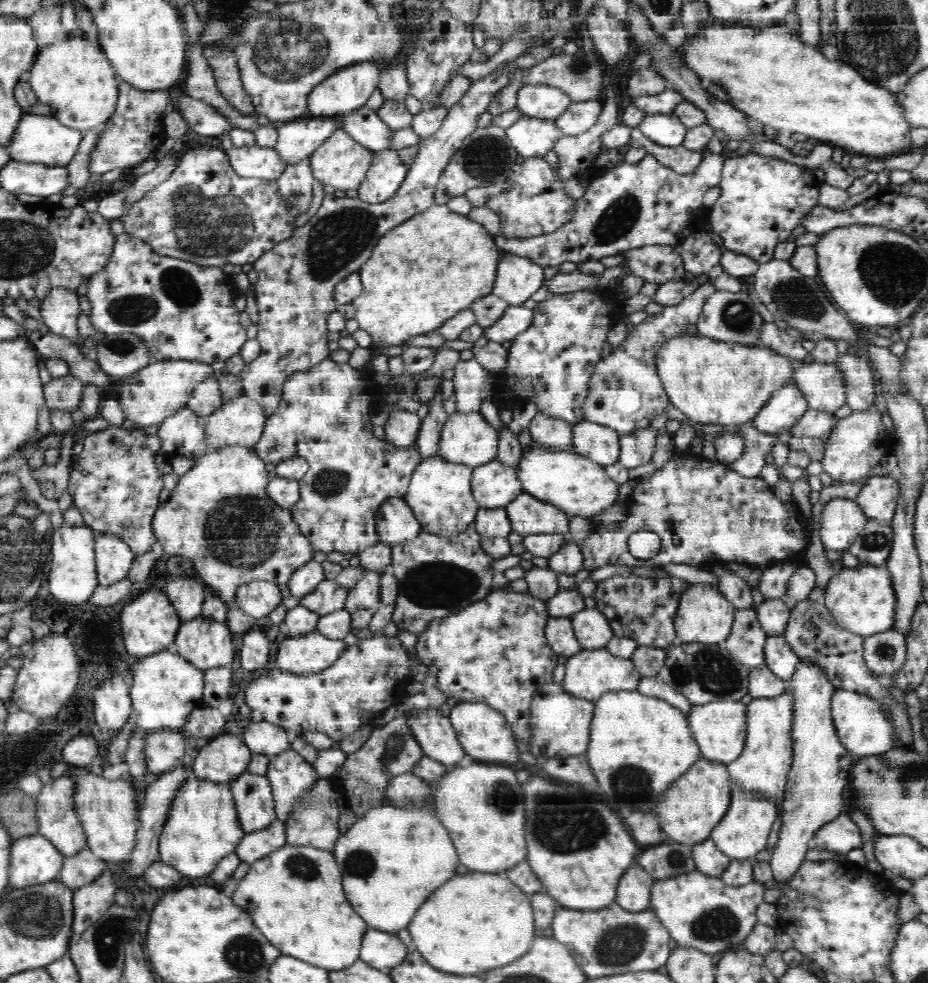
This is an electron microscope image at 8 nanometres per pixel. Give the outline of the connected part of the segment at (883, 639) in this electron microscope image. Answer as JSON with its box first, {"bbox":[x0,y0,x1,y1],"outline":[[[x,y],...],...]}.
{"bbox":[863,630,905,677],"outline":[[[894,630],[863,637],[863,657],[875,675],[893,677],[905,661],[905,635]]]}

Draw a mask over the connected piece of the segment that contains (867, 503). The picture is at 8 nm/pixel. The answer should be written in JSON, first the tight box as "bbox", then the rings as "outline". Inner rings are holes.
{"bbox":[856,475,900,526],"outline":[[[873,475],[862,486],[856,502],[870,519],[891,526],[900,494],[900,483],[890,475]]]}

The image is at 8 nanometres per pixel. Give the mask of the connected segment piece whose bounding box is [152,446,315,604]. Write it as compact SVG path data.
M202 447L196 454L197 460L195 464L186 474L180 476L176 487L171 491L169 499L160 504L159 509L155 512L154 521L152 522L157 542L163 546L166 554L170 554L170 556L180 555L190 558L193 564L192 567L200 574L200 578L202 578L208 586L216 590L218 596L227 604L234 603L233 598L239 586L252 581L266 580L275 582L280 586L280 590L282 590L282 594L284 594L284 590L288 588L288 582L291 580L292 574L300 567L306 565L307 562L313 560L315 550L312 548L311 542L308 541L309 539L302 535L300 528L293 522L289 509L283 509L278 506L271 495L267 493L267 486L271 482L271 478L268 476L269 473L266 471L267 464L255 454L251 447L224 447L224 449L208 449Z

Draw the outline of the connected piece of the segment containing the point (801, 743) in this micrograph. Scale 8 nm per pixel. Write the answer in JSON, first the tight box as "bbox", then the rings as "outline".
{"bbox":[769,659,854,884],"outline":[[[802,659],[796,673],[787,680],[787,688],[793,698],[793,763],[784,790],[779,838],[769,862],[773,879],[779,884],[791,882],[806,860],[812,837],[823,825],[838,818],[854,758],[836,734],[831,715],[832,694],[836,688],[828,679],[827,672],[810,659]]]}

